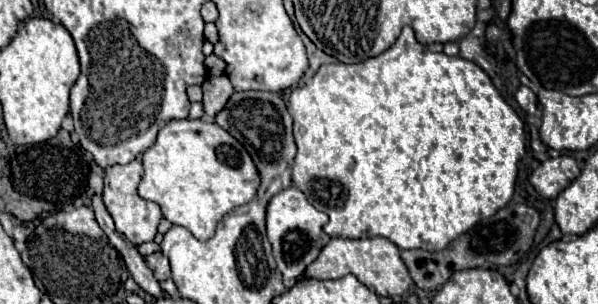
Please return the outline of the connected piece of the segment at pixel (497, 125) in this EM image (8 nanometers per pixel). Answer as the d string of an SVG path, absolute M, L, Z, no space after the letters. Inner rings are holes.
M410 26L402 28L402 34L398 36L392 48L374 58L356 64L336 61L334 64L320 66L310 84L292 90L288 98L288 112L294 118L294 140L298 146L298 154L292 168L292 182L298 190L306 194L306 198L310 198L310 204L316 210L322 210L330 216L330 222L324 226L326 234L332 238L382 236L392 240L402 250L444 250L454 238L466 234L466 230L474 228L482 218L496 214L502 206L508 204L508 200L514 194L518 162L526 152L524 122L504 102L500 92L494 88L490 76L470 60L464 60L460 56L446 56L444 52L430 52L426 46L416 42L414 30Z

